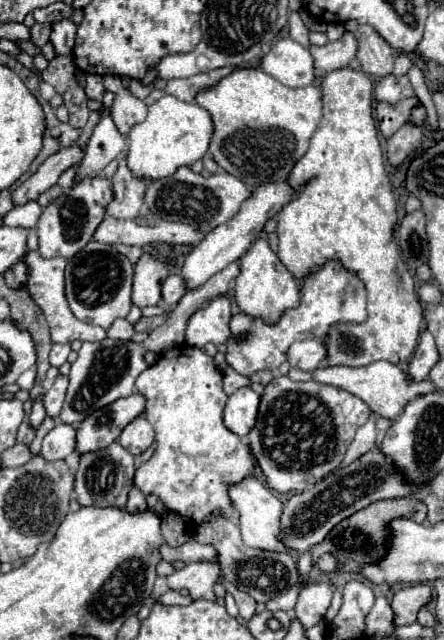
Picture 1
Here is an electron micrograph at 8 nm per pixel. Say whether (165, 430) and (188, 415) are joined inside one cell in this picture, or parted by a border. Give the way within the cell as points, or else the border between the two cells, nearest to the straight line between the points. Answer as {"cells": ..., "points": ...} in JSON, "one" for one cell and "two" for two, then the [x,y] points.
{"cells":"one","points":[[174,417]]}

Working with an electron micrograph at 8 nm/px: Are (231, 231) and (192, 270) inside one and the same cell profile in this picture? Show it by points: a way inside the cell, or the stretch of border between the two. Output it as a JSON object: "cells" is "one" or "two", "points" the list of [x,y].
{"cells":"one","points":[[214,249]]}

